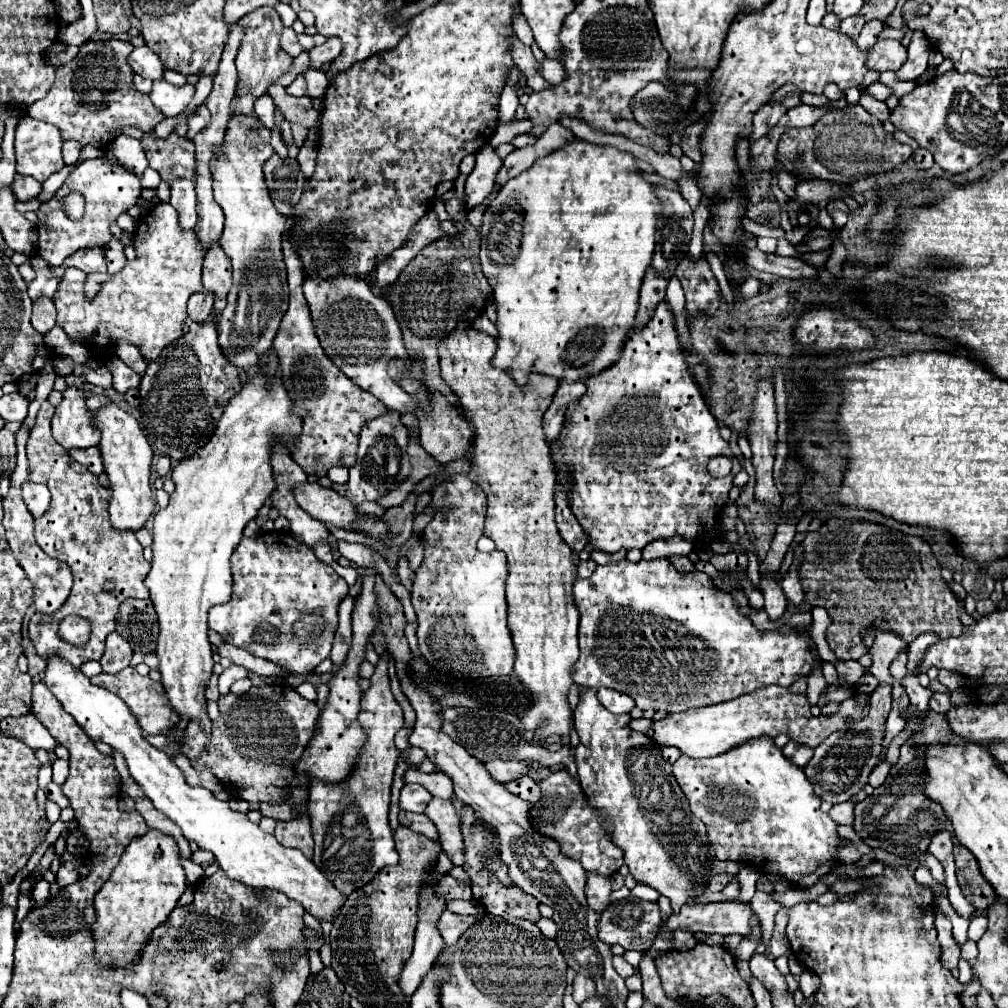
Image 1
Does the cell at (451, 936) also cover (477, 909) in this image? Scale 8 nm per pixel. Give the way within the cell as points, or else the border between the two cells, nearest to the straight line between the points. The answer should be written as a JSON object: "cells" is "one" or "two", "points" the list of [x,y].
{"cells":"two","points":[[447,910],[450,911],[450,913],[455,913],[455,915],[467,915],[471,917],[477,916],[478,918]]}

